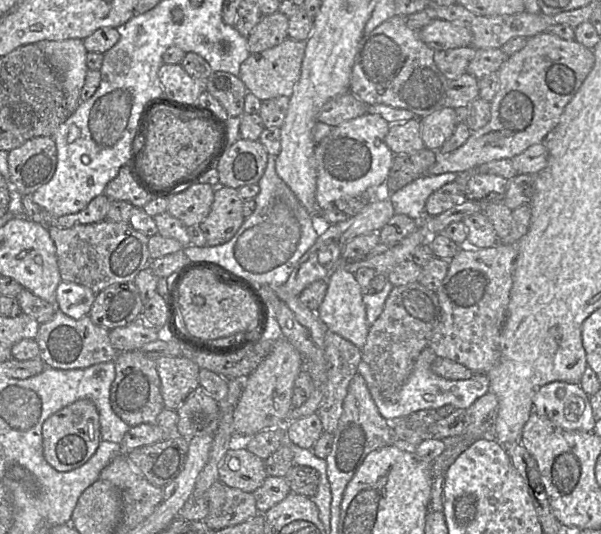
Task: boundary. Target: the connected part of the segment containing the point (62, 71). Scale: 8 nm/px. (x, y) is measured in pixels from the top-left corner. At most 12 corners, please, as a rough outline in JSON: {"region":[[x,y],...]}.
{"region":[[42,40],[74,113],[88,71],[83,40]]}

